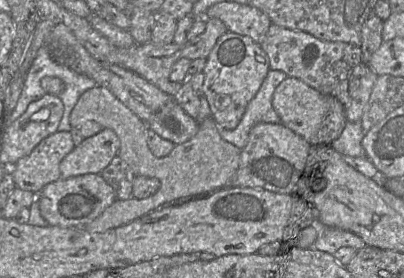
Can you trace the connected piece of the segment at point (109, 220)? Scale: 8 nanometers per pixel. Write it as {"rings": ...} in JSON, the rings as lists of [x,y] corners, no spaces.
{"rings":[[[96,86],[93,87],[87,91],[85,91],[79,98],[76,106],[73,108],[71,115],[70,115],[70,123],[72,128],[78,128],[80,129],[81,126],[87,122],[87,121],[94,121],[99,123],[103,128],[108,128],[113,130],[119,137],[120,139],[120,149],[118,152],[119,157],[127,163],[127,165],[132,169],[132,171],[135,173],[136,176],[146,176],[146,177],[151,177],[151,178],[156,178],[160,181],[161,185],[159,190],[152,196],[145,198],[145,199],[136,199],[134,197],[127,199],[127,200],[118,200],[116,199],[100,216],[98,216],[97,218],[95,218],[94,220],[90,221],[89,223],[83,225],[83,226],[74,226],[74,227],[83,227],[83,229],[85,229],[88,232],[91,233],[102,233],[105,231],[108,231],[110,229],[114,229],[114,228],[118,228],[121,226],[124,226],[126,224],[129,224],[155,210],[158,210],[164,206],[169,205],[170,202],[174,201],[174,200],[178,200],[180,198],[185,198],[185,197],[190,197],[190,196],[196,196],[196,195],[200,195],[200,194],[206,194],[206,193],[211,193],[213,191],[225,188],[228,186],[231,177],[233,176],[233,174],[236,172],[236,170],[238,169],[239,166],[239,162],[240,162],[240,152],[241,150],[237,147],[235,147],[234,145],[226,142],[219,134],[219,127],[216,124],[216,122],[214,121],[214,119],[212,117],[209,117],[205,120],[203,120],[202,122],[200,122],[200,127],[199,127],[199,131],[198,133],[189,141],[182,143],[182,144],[177,144],[174,146],[173,150],[170,152],[169,155],[162,157],[162,158],[158,158],[156,156],[153,155],[153,153],[151,152],[149,146],[148,146],[148,131],[149,131],[149,127],[147,126],[147,122],[143,121],[141,118],[139,118],[131,109],[129,109],[124,103],[122,103],[109,89],[103,87],[103,86]]]}

